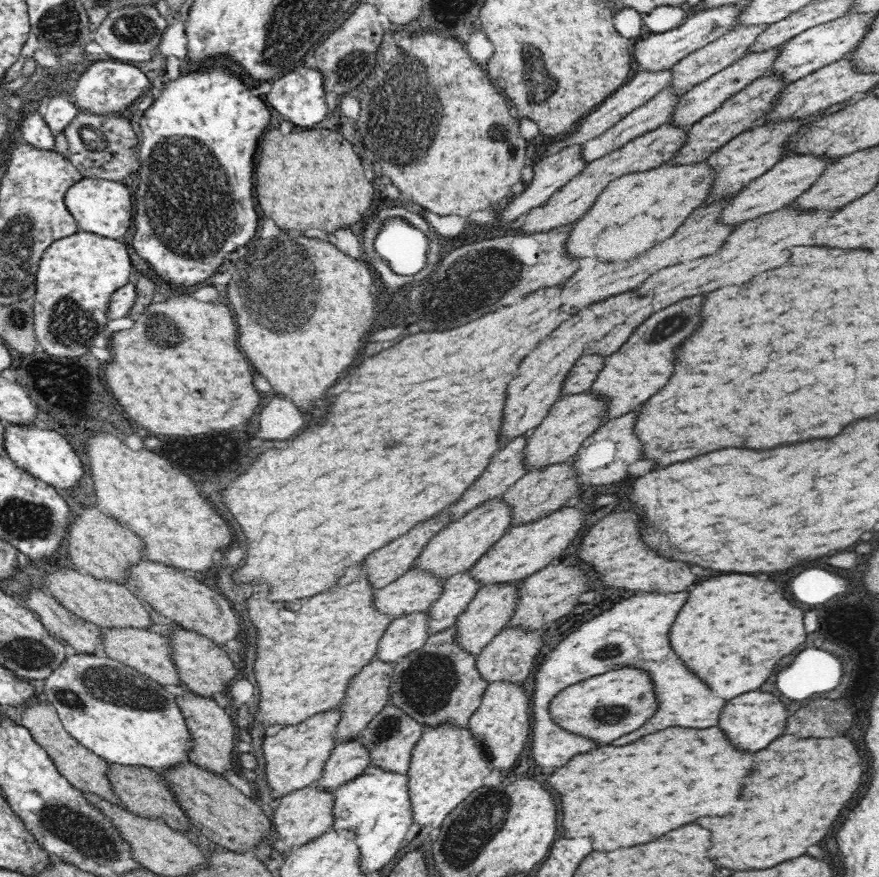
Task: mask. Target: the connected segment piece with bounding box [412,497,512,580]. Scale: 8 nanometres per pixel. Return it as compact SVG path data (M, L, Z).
M502 497L492 498L478 508L466 512L462 518L453 520L437 532L423 551L417 556L413 568L421 568L431 572L436 578L446 580L464 570L469 570L480 560L481 556L504 535L511 526L511 506Z

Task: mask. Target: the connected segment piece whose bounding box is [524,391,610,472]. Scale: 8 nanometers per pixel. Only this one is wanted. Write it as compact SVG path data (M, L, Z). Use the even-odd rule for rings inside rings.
M589 391L580 394L566 394L556 400L556 404L550 408L550 412L544 420L533 429L528 437L526 450L524 450L524 464L527 472L540 470L550 464L560 464L571 459L578 452L584 440L586 440L607 418L606 398L599 398Z

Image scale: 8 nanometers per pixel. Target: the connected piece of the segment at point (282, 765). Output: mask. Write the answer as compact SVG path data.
M339 707L314 714L294 726L284 726L276 735L265 737L262 745L264 751L264 772L266 784L272 788L278 800L294 790L302 790L322 779L324 765L328 762L336 746L335 730L341 717Z

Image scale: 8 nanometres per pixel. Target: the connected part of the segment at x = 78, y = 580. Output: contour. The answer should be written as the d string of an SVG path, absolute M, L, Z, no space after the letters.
M59 569L42 577L43 584L61 605L71 610L76 616L85 621L97 624L101 628L139 628L153 624L144 606L130 589L116 581L98 579L91 574L74 569Z

